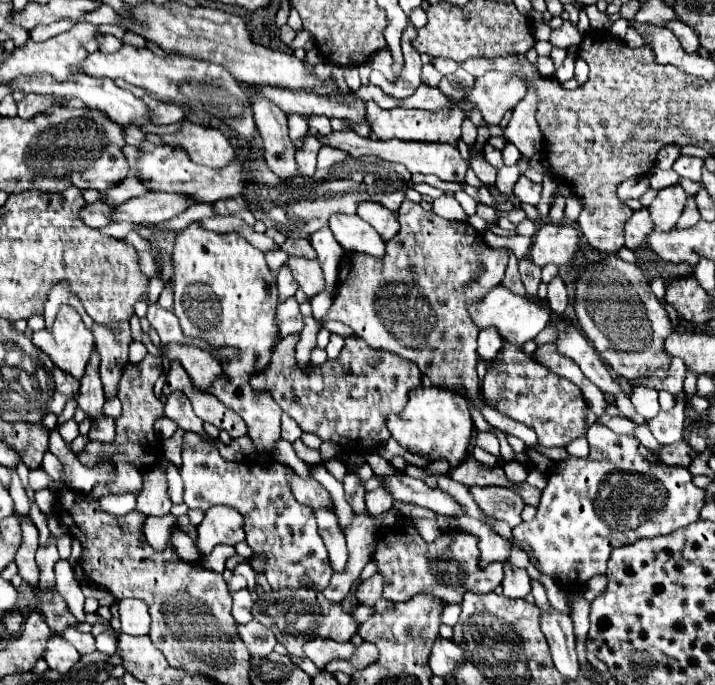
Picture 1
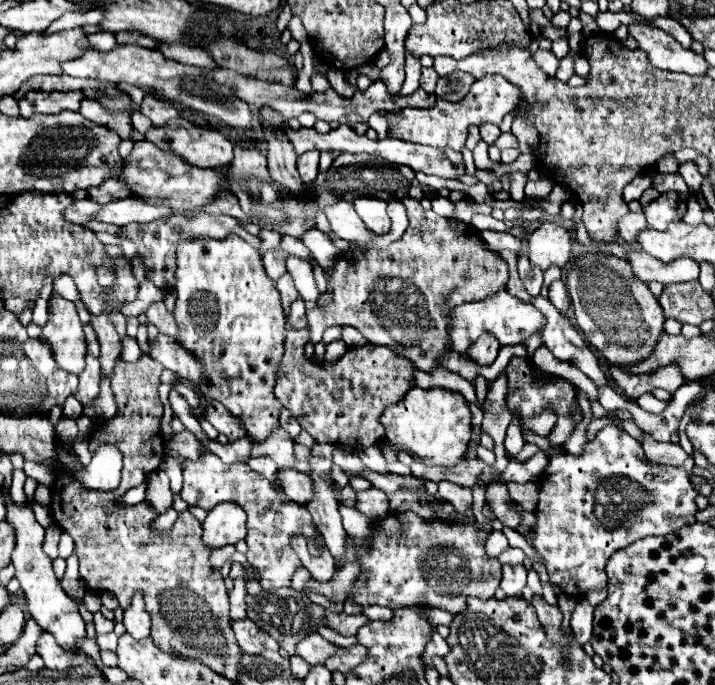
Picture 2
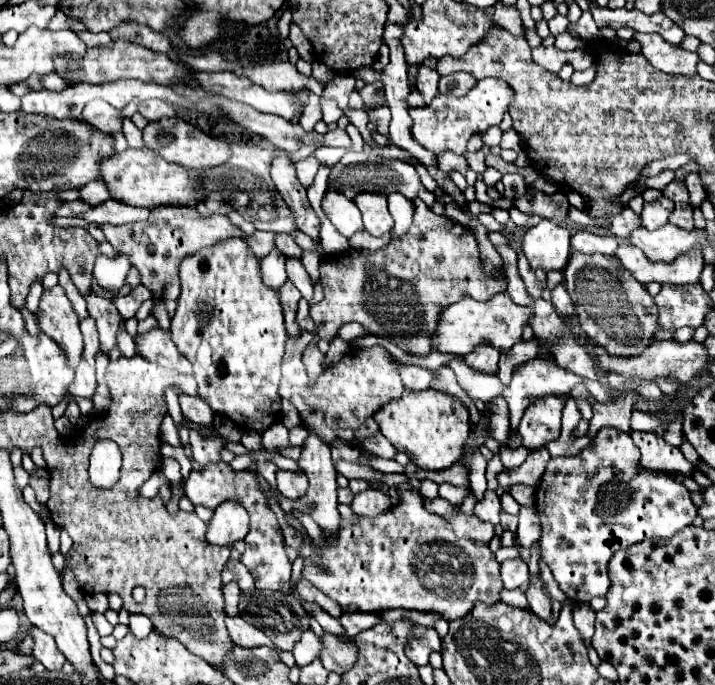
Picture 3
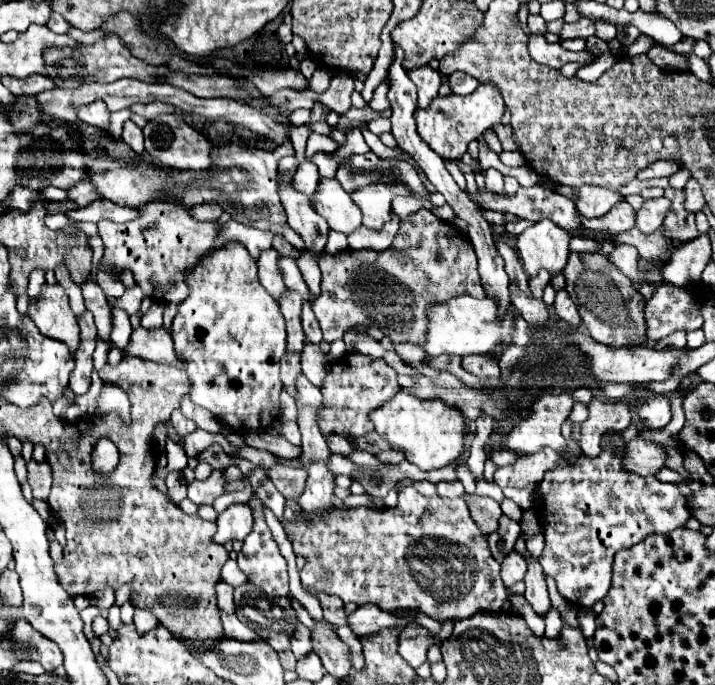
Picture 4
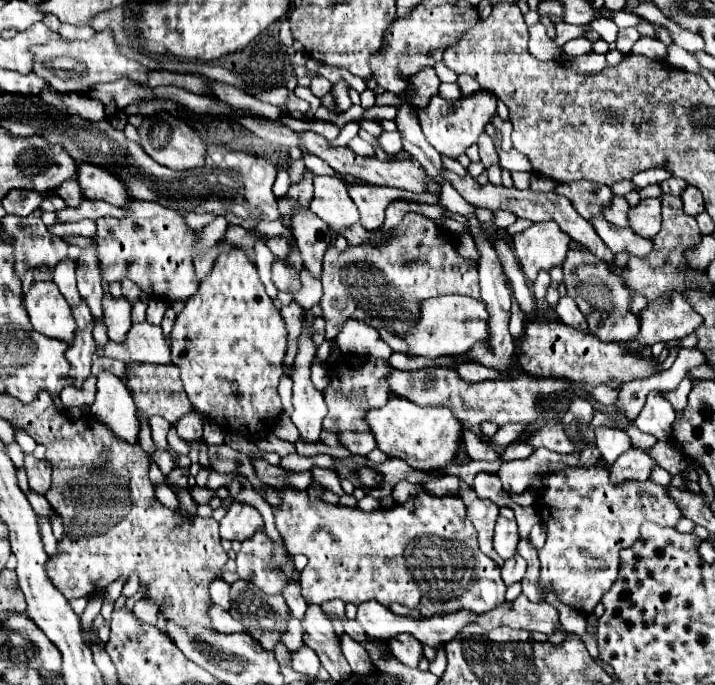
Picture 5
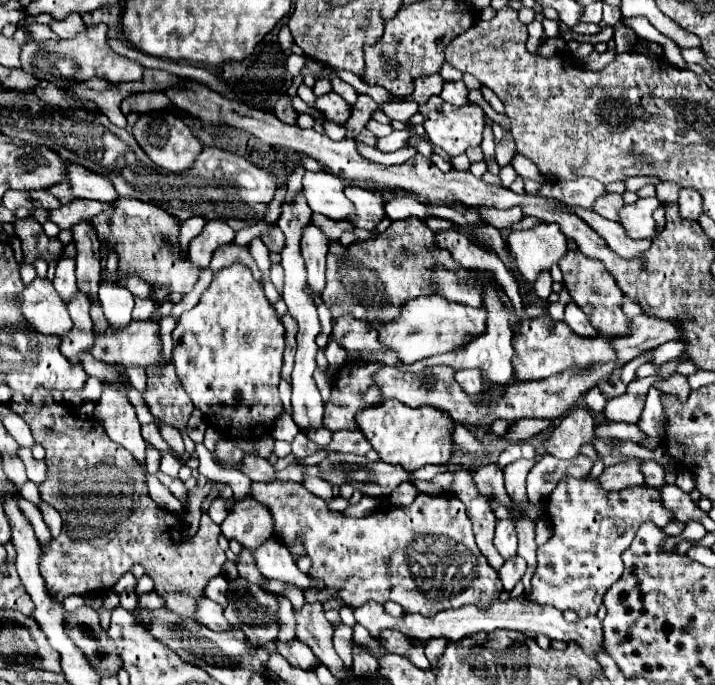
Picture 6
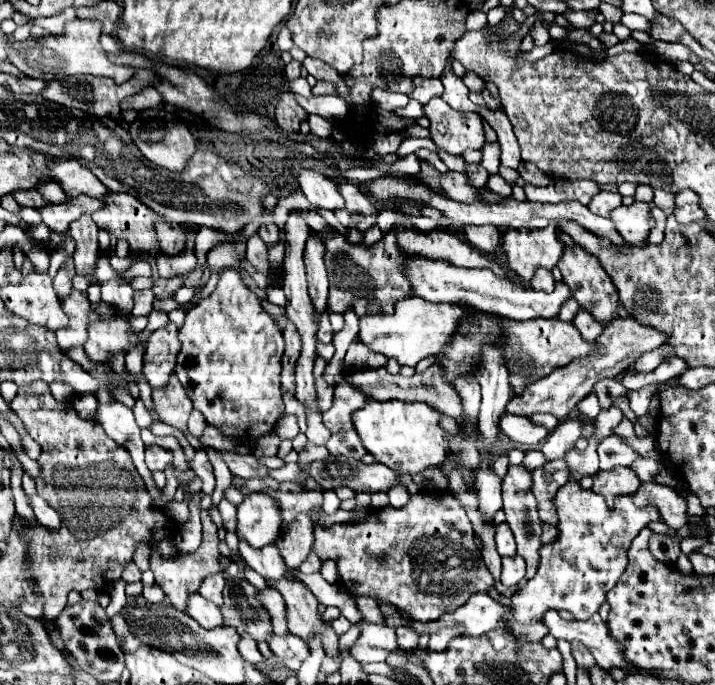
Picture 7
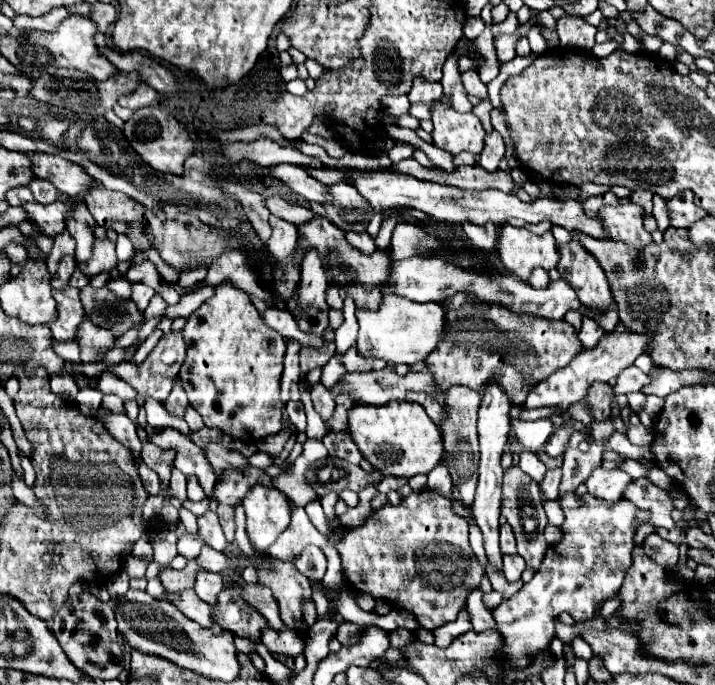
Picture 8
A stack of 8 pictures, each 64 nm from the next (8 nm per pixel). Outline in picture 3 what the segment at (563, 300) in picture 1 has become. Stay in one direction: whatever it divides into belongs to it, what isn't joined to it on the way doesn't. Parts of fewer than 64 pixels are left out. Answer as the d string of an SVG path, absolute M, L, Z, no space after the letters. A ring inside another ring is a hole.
M556 284L556 288L552 290L552 304L556 306L558 314L560 316L572 316L574 314L574 308L572 308L572 300L564 288L564 284Z

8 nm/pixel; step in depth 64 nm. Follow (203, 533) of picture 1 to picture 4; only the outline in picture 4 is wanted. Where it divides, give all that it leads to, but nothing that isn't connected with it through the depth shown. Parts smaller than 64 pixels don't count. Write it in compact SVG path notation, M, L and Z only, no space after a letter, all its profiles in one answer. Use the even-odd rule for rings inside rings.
M232 504L216 518L216 534L212 540L216 544L226 544L230 540L244 540L252 530L252 512L248 504Z

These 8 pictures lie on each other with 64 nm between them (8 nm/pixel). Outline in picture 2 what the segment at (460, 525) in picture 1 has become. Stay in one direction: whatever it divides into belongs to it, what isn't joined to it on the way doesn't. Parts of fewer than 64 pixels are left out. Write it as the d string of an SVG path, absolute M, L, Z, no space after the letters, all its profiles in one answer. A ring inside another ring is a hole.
M494 530L488 534L488 540L486 540L486 554L492 556L492 558L498 558L506 548L508 548L508 540L506 536L500 532L500 530Z

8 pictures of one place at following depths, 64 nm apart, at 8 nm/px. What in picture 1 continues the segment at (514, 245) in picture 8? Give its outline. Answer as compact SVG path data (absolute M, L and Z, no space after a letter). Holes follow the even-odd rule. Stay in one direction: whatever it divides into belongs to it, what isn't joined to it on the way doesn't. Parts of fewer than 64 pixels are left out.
M544 224L534 242L532 242L532 248L530 248L530 260L538 266L546 266L546 264L556 264L556 266L564 266L568 262L572 262L576 258L580 250L580 230L576 226L570 226L570 224Z

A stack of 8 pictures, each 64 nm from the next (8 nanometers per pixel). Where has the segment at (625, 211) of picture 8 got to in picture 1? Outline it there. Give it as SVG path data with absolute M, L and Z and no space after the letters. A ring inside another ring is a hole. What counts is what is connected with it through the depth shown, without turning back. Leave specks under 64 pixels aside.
M668 186L658 192L654 202L650 204L652 212L652 222L656 228L668 232L674 228L676 220L682 216L684 204L688 200L688 194L684 192L682 186Z

